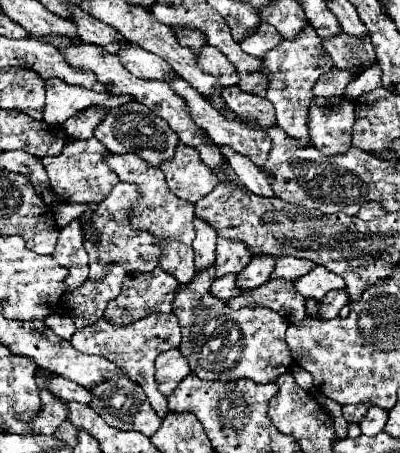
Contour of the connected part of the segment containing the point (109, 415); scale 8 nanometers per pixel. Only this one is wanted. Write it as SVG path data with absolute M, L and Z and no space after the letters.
M100 384L94 386L92 392L94 400L90 406L114 428L136 430L146 436L152 436L162 422L160 416L152 410L140 386L136 386L132 392L124 390L106 392L106 384Z

